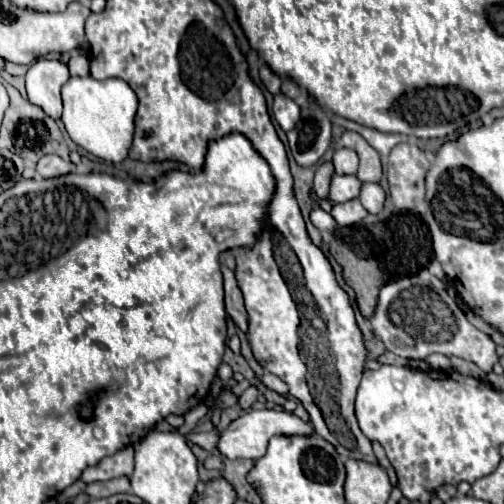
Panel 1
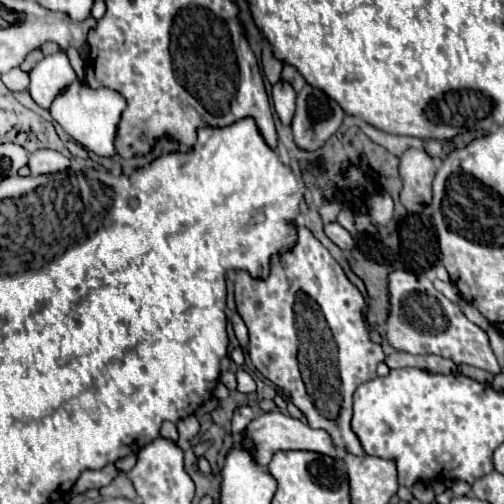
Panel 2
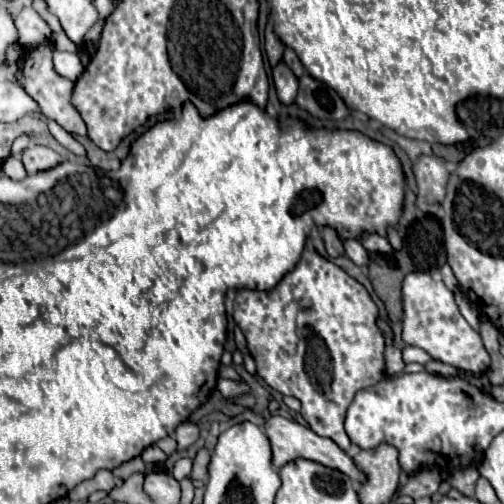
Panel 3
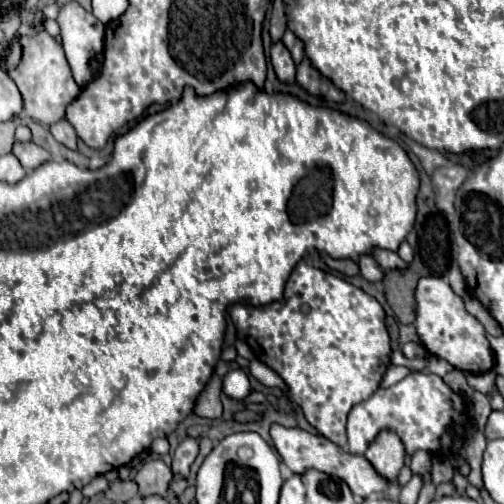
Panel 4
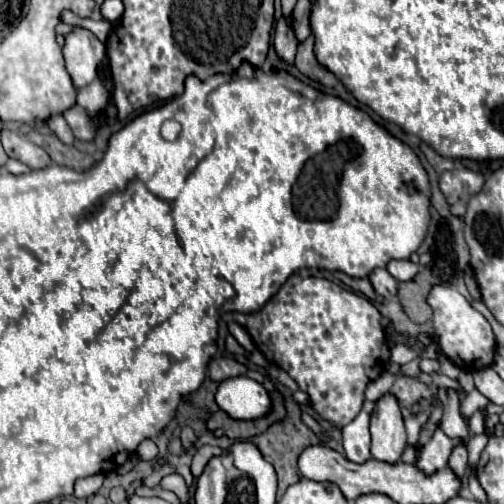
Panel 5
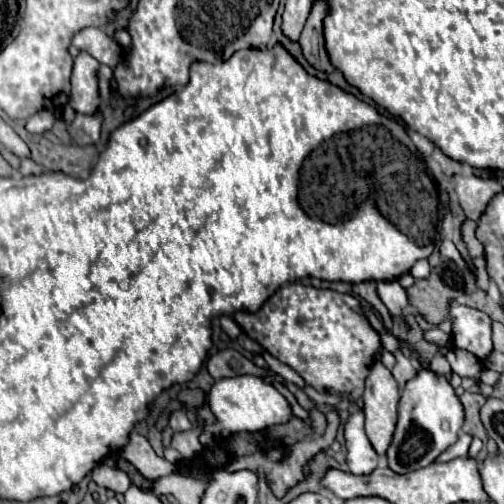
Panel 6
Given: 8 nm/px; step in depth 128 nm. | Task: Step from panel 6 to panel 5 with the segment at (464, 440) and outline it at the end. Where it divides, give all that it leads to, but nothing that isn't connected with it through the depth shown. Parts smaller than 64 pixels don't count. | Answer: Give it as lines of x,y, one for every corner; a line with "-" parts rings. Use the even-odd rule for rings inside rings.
440,428
434,432
432,440
424,446
420,460
416,460
416,468
424,472
424,476
432,476
432,472
438,472
440,468
446,468
448,456
452,448
460,442
460,438
448,438

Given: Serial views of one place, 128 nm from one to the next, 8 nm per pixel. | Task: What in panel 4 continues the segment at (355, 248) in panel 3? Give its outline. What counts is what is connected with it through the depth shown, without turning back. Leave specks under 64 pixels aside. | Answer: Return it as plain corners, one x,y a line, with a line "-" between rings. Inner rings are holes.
370,254
360,256
360,258
358,258
358,266
360,266
360,274
362,274
366,280
370,280
370,282
382,280
382,276
384,276
384,270
378,266
378,262
376,262

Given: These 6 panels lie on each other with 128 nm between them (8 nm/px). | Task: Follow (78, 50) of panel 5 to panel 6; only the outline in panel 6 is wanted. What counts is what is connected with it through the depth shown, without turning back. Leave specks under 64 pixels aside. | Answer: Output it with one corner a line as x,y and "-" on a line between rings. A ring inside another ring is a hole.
80,50
74,58
74,68
70,76
72,94
70,104
76,112
92,114
98,108
100,94
98,94
98,60
92,58
88,52

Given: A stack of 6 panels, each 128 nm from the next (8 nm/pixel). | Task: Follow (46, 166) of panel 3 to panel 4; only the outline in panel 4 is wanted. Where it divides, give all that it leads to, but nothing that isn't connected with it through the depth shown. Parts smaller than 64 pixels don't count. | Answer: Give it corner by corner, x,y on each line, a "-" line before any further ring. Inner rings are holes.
16,142
14,144
14,156
20,160
20,164
26,170
34,170
52,158
52,154
48,150
44,150
42,146
38,146
34,142

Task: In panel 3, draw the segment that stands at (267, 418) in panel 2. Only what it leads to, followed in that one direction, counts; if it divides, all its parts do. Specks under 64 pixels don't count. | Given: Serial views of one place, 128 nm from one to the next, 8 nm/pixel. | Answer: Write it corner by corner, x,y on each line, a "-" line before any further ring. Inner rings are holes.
270,416
266,420
266,426
264,426
264,432
270,440
270,446
272,446
272,466
274,470
282,468
286,462
290,460
296,460
296,458
306,458
306,460
314,460
314,462
320,462
328,468
336,468
340,472
344,472
346,476
350,476
352,480
356,482
362,482
364,480
364,474
356,468
356,464
352,462
352,458
338,448
338,444
330,438
324,438
324,436
318,436
316,432
312,432
308,426
302,426
298,424
296,420
288,420
284,416

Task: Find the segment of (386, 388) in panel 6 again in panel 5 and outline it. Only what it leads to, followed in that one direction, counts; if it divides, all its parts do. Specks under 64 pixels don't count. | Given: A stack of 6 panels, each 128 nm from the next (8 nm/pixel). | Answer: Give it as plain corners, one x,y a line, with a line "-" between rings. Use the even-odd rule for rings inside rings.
384,394
378,400
370,422
370,432
372,432
370,446
372,458
386,464
400,462
400,456
406,448
406,430
400,406
392,394

